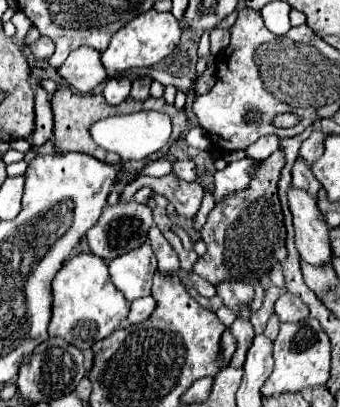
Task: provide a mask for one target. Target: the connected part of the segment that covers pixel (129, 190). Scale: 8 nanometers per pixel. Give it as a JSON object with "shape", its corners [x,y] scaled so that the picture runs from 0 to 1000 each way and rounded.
{"shape":[[[412,430],[365,459],[353,499],[374,499],[421,457],[438,457],[450,464],[450,474],[491,484],[515,504],[515,514],[532,533],[574,533],[591,509],[591,494],[597,494],[597,459],[579,445],[550,450],[550,445],[521,440],[515,430],[485,430],[485,435],[468,437]]]}

